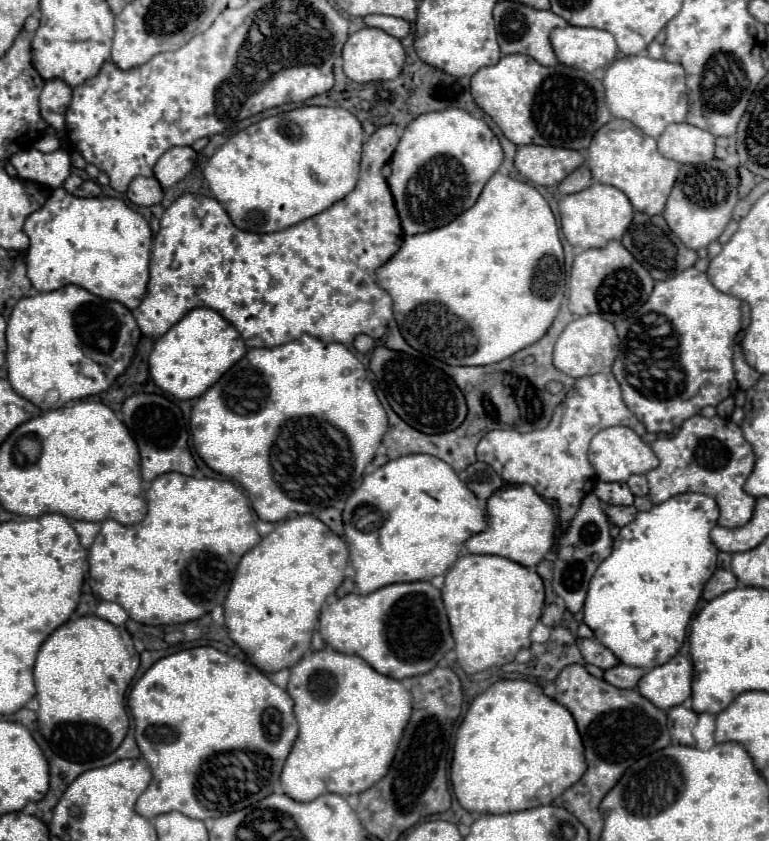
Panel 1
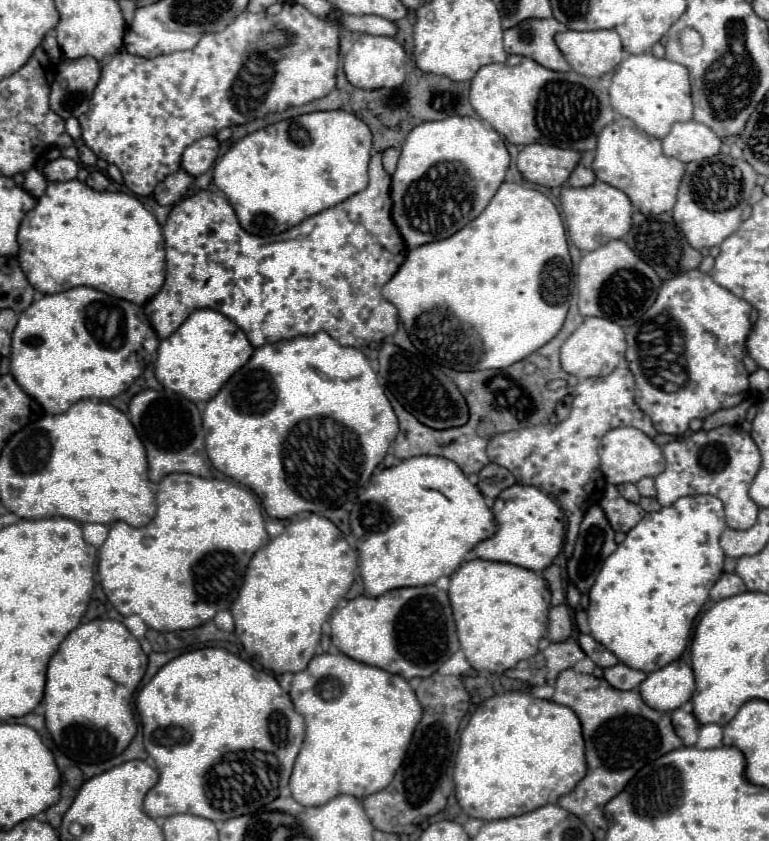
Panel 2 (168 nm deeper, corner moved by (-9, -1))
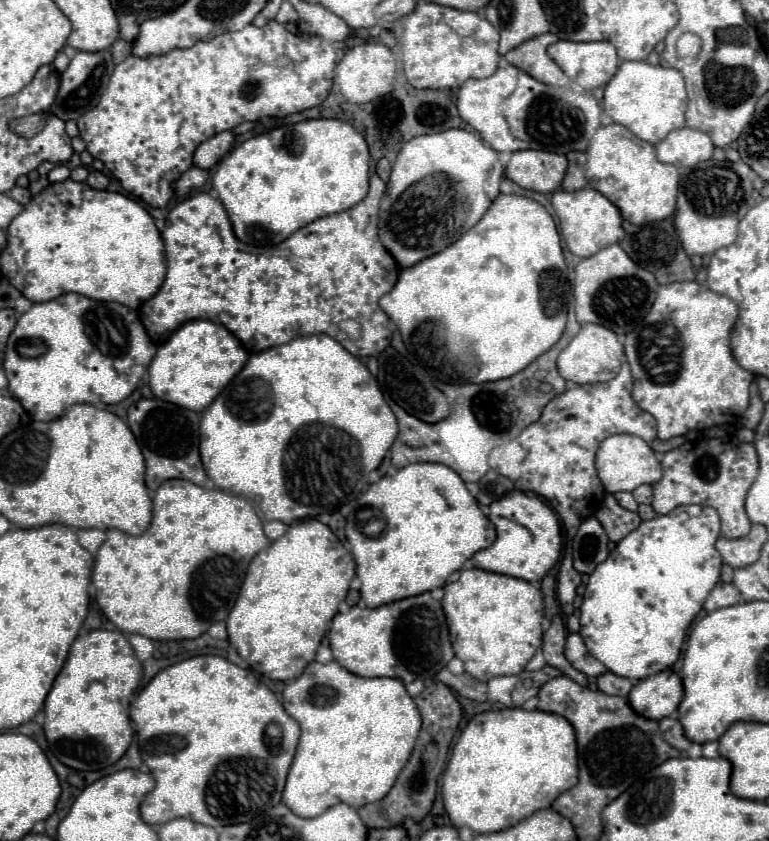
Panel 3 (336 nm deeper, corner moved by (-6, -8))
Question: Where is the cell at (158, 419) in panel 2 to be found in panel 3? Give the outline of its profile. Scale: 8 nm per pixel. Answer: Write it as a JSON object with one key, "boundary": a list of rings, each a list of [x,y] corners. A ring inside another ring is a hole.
{"boundary":[[[141,399],[129,407],[129,429],[133,431],[147,465],[147,487],[157,489],[165,479],[187,479],[195,485],[207,483],[199,457],[199,415],[161,399]]]}

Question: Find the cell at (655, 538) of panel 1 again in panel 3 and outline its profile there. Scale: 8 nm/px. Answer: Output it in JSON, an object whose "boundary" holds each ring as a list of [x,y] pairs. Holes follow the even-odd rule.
{"boundary":[[[675,507],[667,515],[643,521],[593,571],[579,609],[579,635],[611,673],[639,681],[679,659],[691,621],[719,581],[721,555],[715,549],[719,529],[713,507]]]}

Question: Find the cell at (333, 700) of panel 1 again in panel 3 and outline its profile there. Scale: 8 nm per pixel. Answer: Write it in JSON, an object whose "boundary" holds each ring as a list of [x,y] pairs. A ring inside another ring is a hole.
{"boundary":[[[337,661],[327,665],[309,663],[301,677],[285,685],[283,707],[301,727],[301,739],[283,791],[283,803],[299,817],[317,817],[335,803],[347,803],[357,809],[383,799],[405,767],[421,729],[421,715],[399,679],[359,677]]]}

